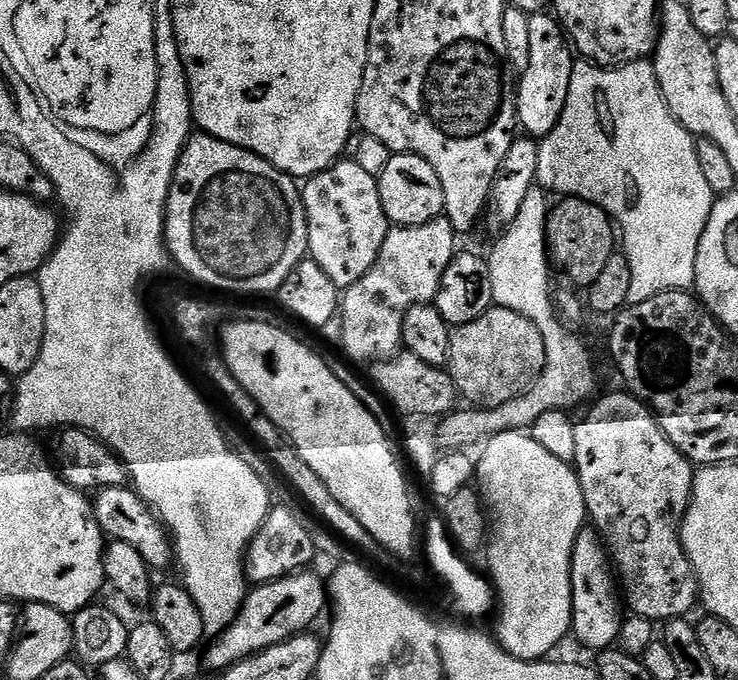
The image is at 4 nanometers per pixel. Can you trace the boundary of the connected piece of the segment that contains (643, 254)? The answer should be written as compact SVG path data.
M647 59L636 60L632 64L619 66L597 66L591 62L576 62L572 65L570 78L570 95L566 98L566 106L562 110L562 118L558 118L558 126L550 135L539 141L540 153L538 154L538 174L536 183L539 187L555 194L560 198L585 200L598 206L605 217L616 220L620 227L620 236L624 239L622 255L630 262L632 275L633 303L646 302L646 298L654 298L654 294L663 292L682 292L691 289L696 283L696 259L698 258L698 242L702 238L702 230L706 230L706 222L710 218L710 210L714 203L714 193L702 174L702 166L698 162L696 149L697 137L684 129L674 118L674 114L666 106L662 90L658 86L656 69Z

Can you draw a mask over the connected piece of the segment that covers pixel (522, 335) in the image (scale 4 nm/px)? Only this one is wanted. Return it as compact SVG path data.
M491 307L474 322L457 324L452 328L450 338L450 354L446 370L452 376L457 393L464 396L469 405L477 408L493 408L502 406L502 402L510 402L526 391L542 374L546 366L546 342L542 342L542 334L538 334L538 326L530 322L530 318L522 318L522 314L514 314L514 310Z

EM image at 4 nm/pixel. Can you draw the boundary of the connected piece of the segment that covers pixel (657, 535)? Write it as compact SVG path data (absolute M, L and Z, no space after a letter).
M619 391L597 399L587 409L584 421L576 424L578 450L574 471L580 479L590 524L600 531L599 539L618 573L627 607L632 607L635 615L653 622L678 620L687 617L695 604L697 607L700 594L700 581L680 541L680 528L692 500L694 465L666 438L659 422L641 400L627 391Z

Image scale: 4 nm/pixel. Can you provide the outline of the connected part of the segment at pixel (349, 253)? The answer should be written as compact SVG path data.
M341 158L326 170L307 177L302 184L304 213L308 223L307 255L323 270L330 282L338 289L354 286L354 282L362 282L366 274L370 274L370 266L378 262L378 254L382 250L382 242L386 242L390 225L386 218L386 210L382 210L380 182L374 174L362 170L354 158Z

